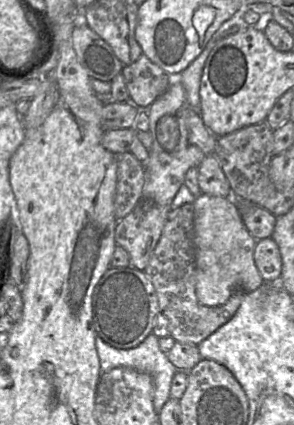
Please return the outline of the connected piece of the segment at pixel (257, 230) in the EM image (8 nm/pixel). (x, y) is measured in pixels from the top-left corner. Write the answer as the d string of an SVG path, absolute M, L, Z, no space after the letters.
M237 199L236 206L249 233L258 241L270 238L276 223L276 216L263 207L245 199Z

